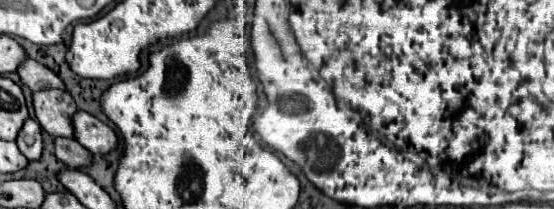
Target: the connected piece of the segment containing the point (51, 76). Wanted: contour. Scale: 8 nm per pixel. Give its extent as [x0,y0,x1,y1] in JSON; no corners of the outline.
[17,58,65,92]

